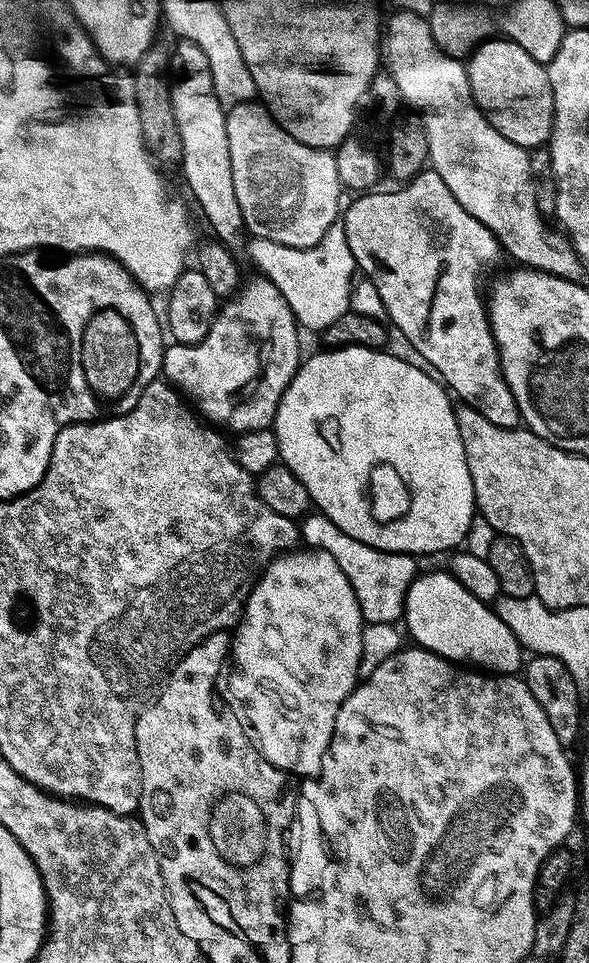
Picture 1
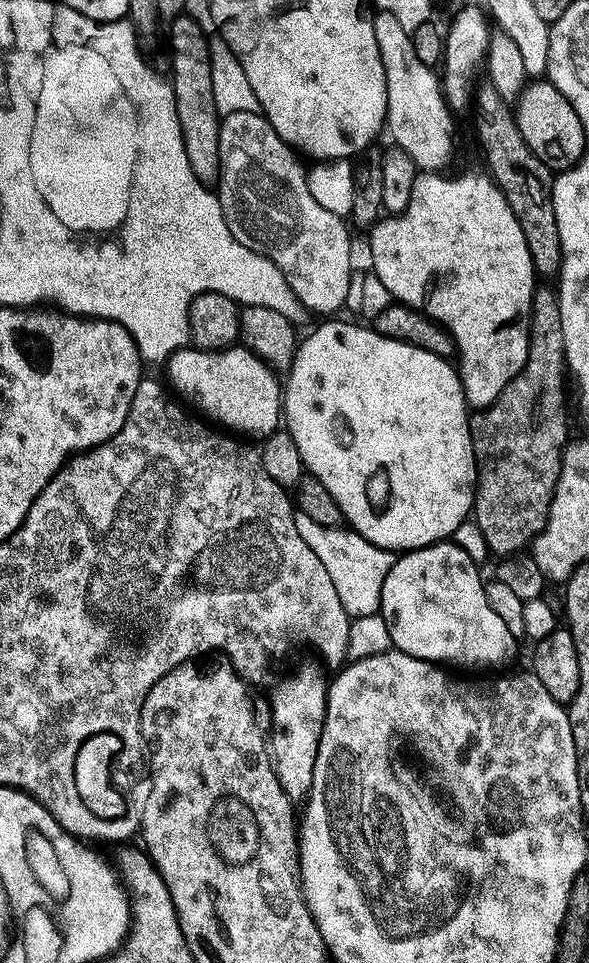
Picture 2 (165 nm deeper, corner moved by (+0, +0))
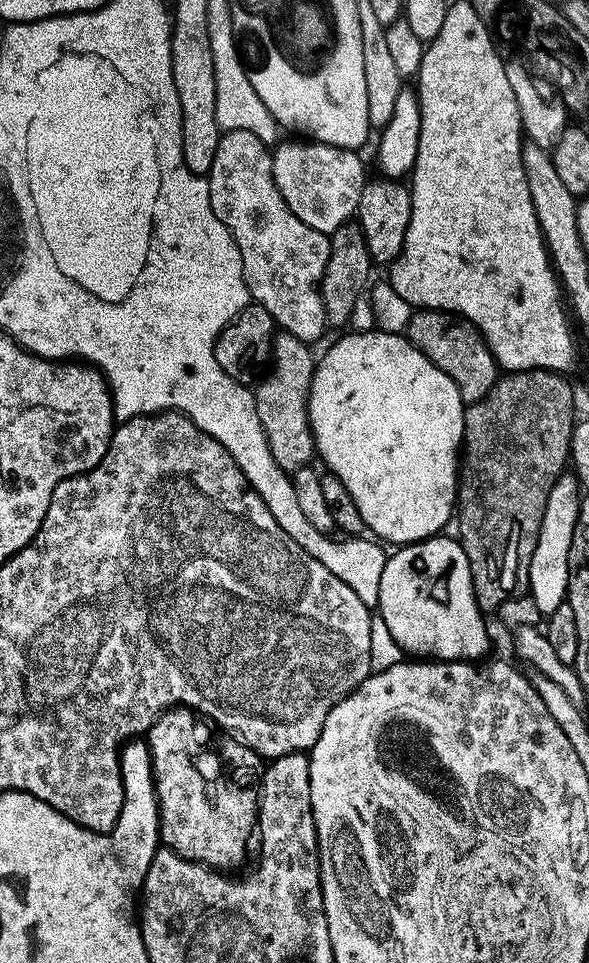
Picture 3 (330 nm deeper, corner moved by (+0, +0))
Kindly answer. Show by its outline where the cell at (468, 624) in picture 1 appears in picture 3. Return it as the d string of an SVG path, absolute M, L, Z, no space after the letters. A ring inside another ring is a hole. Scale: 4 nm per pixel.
M433 538L431 540L422 540L419 544L409 544L401 547L397 556L393 555L388 561L386 570L382 574L382 586L378 589L380 596L380 612L379 615L386 622L386 626L390 626L390 634L394 638L394 642L398 642L398 646L409 657L412 658L431 658L436 662L480 662L484 655L488 652L488 624L485 613L480 611L478 602L476 601L476 591L472 582L472 571L470 570L470 558L466 558L466 550L459 539L444 540L445 538Z

